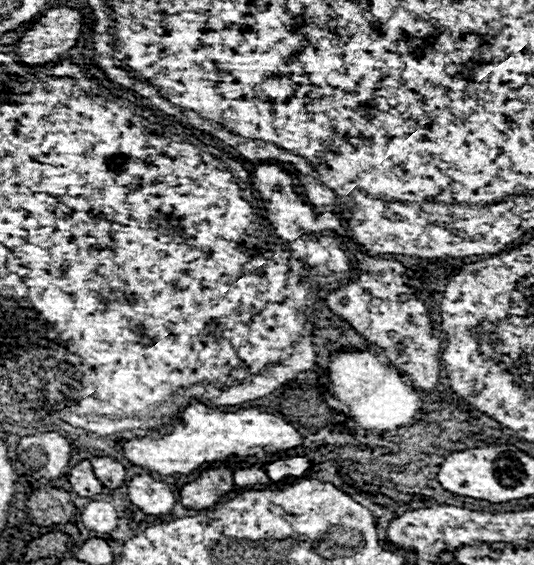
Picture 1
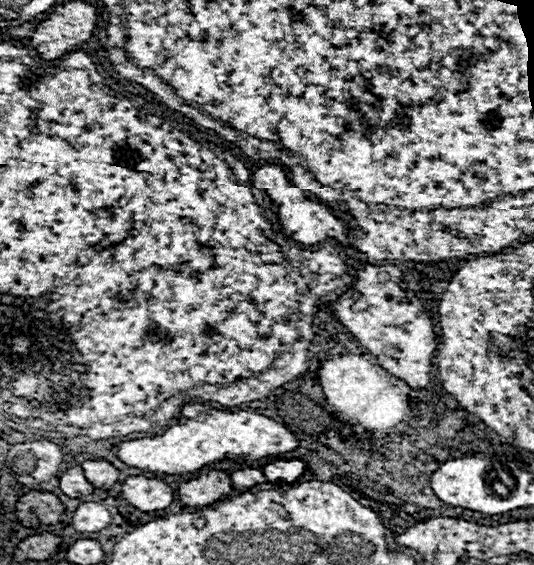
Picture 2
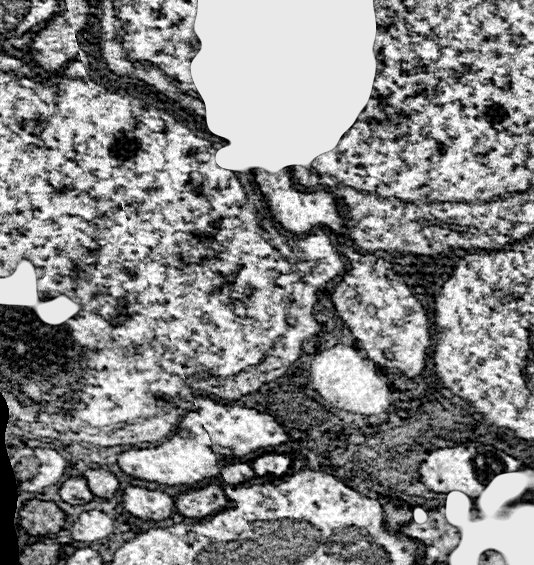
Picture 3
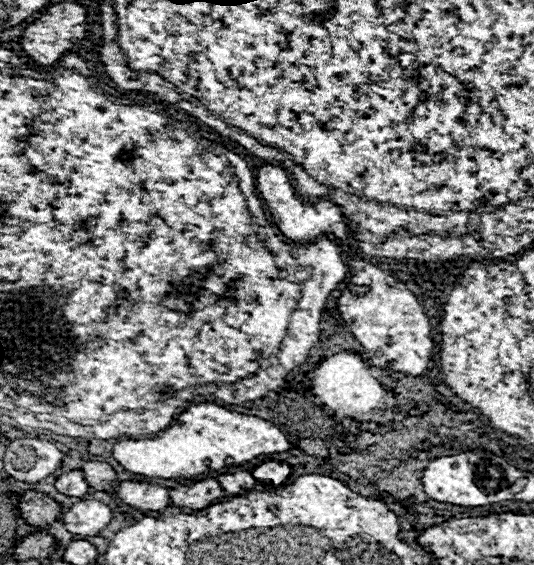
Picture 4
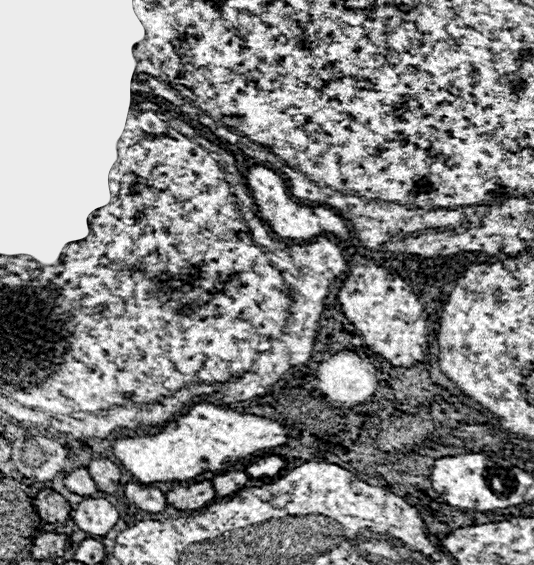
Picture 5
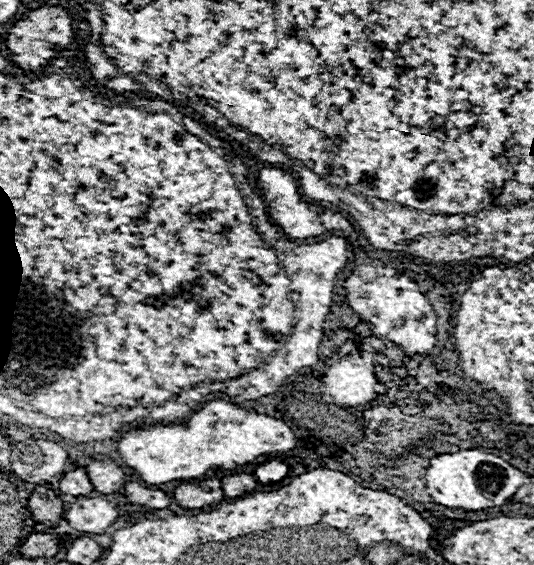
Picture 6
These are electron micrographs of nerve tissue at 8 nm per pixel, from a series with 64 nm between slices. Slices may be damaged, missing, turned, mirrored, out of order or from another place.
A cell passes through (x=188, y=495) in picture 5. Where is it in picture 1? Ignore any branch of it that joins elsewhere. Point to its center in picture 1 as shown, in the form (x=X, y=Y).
(x=204, y=492)

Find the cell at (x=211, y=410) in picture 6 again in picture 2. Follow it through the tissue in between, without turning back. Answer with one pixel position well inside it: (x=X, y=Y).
(x=204, y=436)

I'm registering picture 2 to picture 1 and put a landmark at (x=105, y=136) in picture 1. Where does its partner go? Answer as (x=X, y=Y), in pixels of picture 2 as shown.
(x=116, y=131)

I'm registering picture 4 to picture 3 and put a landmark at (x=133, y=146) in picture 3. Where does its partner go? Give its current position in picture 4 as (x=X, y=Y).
(x=136, y=154)

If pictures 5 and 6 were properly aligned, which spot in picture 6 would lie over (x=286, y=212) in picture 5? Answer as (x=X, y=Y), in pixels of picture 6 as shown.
(x=298, y=212)

